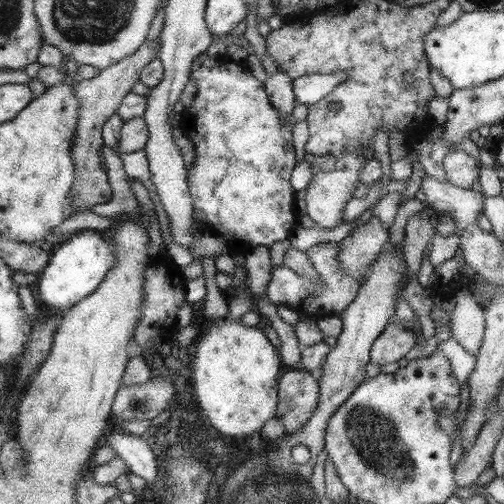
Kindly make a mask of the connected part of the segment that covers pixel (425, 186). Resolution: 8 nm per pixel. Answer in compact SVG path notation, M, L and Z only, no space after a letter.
M425 174L421 178L419 189L425 195L425 202L433 210L447 212L455 218L457 224L454 233L457 236L465 226L475 224L477 216L482 214L483 193L453 186L449 182L439 182L439 180Z

